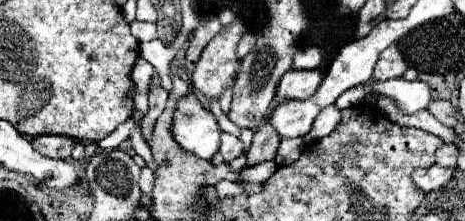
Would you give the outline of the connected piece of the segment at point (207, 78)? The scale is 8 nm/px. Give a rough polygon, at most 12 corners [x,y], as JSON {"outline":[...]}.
{"outline":[[241,20],[205,46],[191,80],[219,98],[235,78]]}

